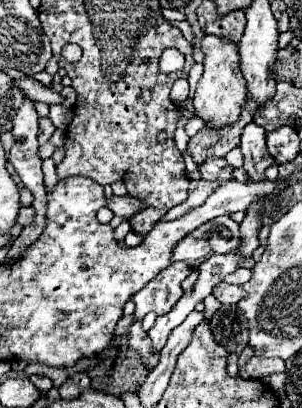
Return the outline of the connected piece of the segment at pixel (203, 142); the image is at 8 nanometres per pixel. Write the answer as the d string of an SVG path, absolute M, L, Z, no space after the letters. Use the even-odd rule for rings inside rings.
M242 113L236 123L224 127L204 125L194 137L190 137L188 153L198 165L204 163L206 157L224 157L230 149L240 143L242 127L252 121L252 115L254 113Z

